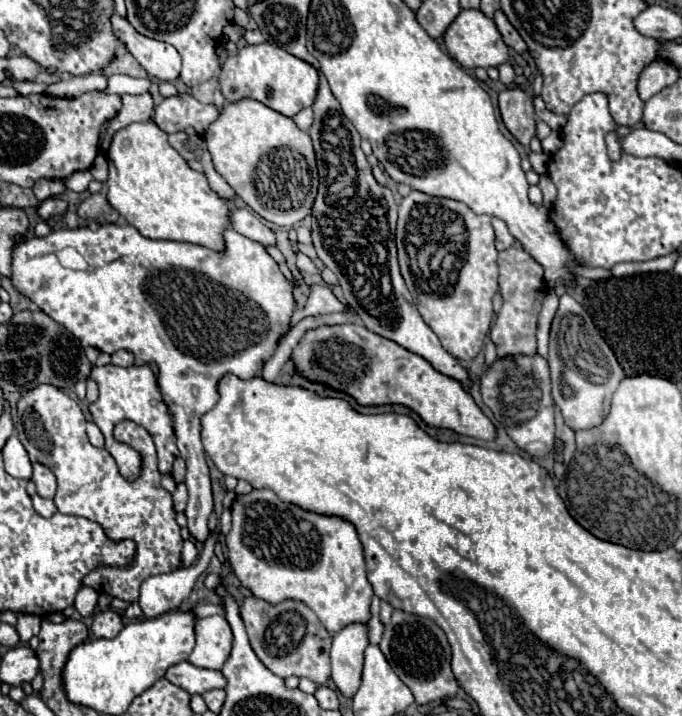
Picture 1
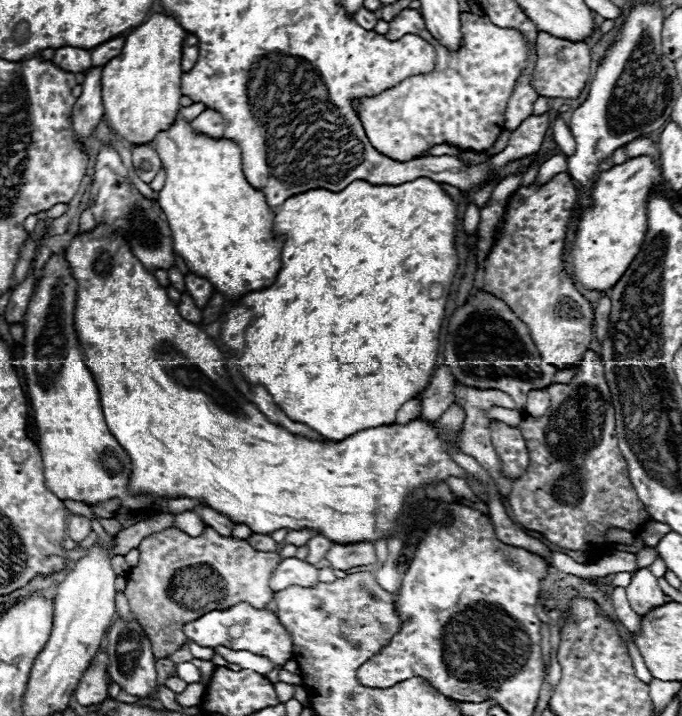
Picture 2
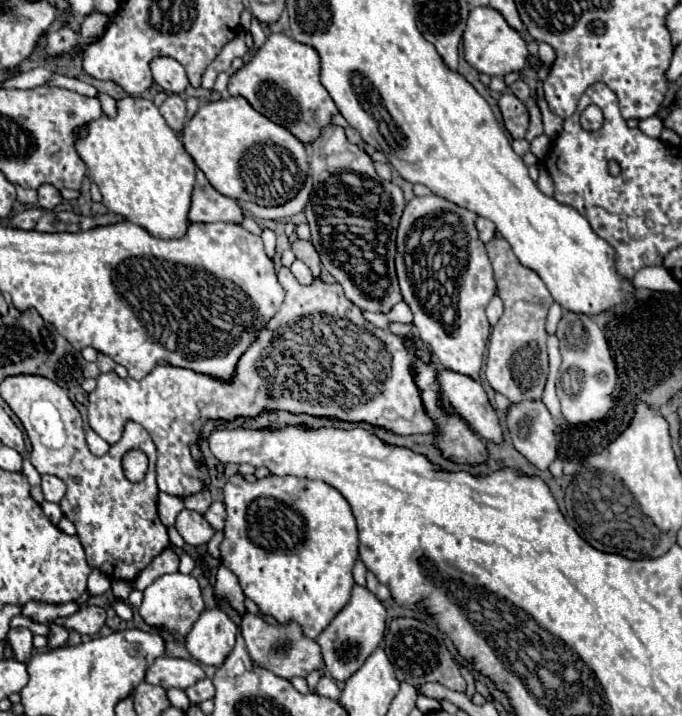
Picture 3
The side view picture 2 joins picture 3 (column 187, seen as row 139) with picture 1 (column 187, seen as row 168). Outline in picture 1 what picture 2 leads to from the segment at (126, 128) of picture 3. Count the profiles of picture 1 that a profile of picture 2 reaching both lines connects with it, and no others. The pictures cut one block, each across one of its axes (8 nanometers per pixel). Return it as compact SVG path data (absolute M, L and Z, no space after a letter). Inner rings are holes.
M152 120L150 122L140 122L140 124L130 124L126 128L122 128L120 132L114 134L112 138L112 144L110 144L110 150L108 150L108 170L110 170L110 176L108 176L108 202L128 220L128 224L132 224L142 236L146 238L154 238L154 240L178 240L178 242L190 242L190 244L200 244L200 246L206 246L210 250L216 250L216 252L224 252L224 230L230 226L230 214L232 214L232 204L224 198L220 198L210 186L208 186L208 180L202 172L196 172L192 170L186 160L168 144L168 134L164 130L160 130Z

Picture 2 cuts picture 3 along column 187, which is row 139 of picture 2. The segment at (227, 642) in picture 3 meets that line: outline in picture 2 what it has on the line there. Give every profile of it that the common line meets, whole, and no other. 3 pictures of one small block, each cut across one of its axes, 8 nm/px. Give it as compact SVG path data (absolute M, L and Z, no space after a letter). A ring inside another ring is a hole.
M646 136L636 138L634 142L628 142L628 144L626 144L626 152L628 152L630 158L642 156L642 154L650 154L650 156L654 156L654 158L658 160L658 146L656 146L652 140L648 140Z

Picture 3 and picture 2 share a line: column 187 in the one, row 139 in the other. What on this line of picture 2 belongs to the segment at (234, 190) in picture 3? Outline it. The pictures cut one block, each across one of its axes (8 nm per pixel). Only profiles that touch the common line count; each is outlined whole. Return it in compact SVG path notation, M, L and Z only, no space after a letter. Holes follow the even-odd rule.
M152 14L144 24L132 30L122 52L102 68L104 116L112 130L128 144L146 144L158 132L168 130L180 110L180 60L182 44L188 32L168 14Z

